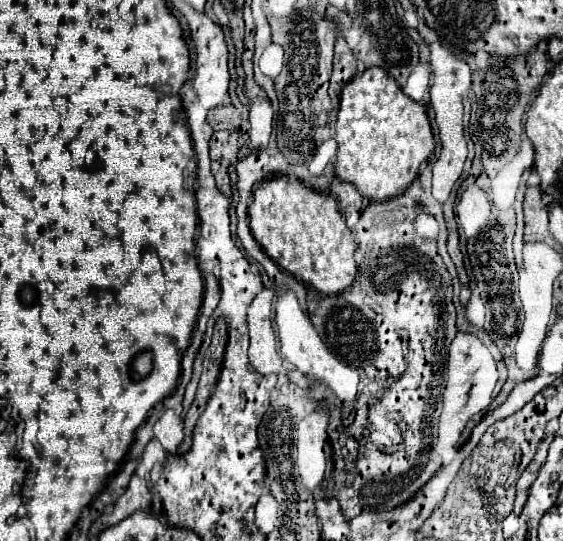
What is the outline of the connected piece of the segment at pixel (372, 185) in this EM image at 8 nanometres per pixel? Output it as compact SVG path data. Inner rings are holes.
M366 69L346 83L340 93L334 139L338 143L336 177L354 183L372 201L386 201L402 193L436 147L424 105L406 97L382 69Z

